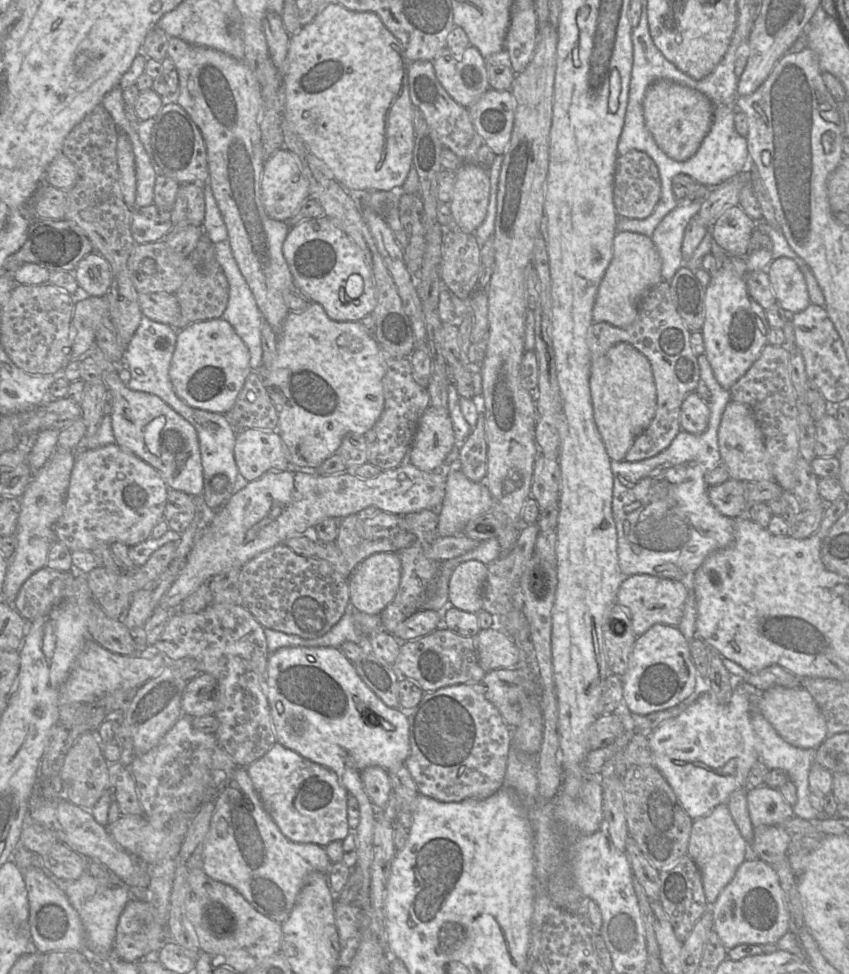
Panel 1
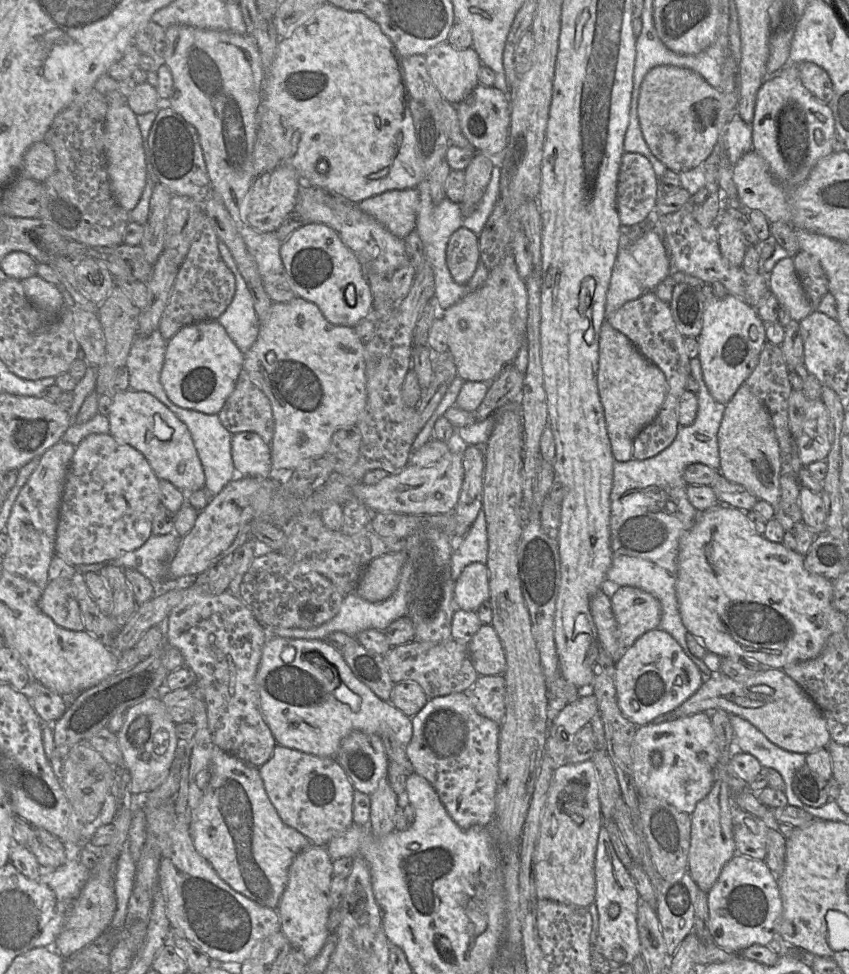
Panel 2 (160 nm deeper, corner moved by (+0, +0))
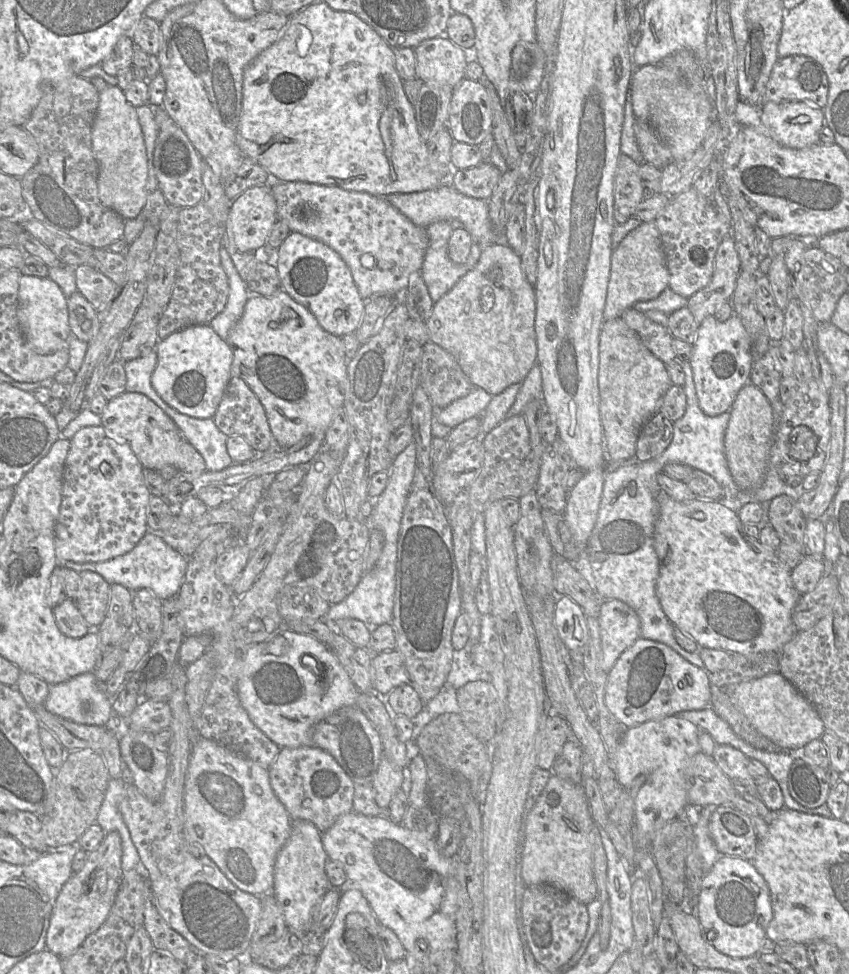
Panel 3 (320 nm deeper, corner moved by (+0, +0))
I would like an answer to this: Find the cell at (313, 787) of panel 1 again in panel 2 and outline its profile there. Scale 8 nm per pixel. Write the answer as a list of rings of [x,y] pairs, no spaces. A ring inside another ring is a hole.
[[[276,744],[273,754],[271,758],[262,766],[258,767],[259,769],[259,774],[263,780],[265,791],[275,807],[279,817],[283,821],[284,824],[287,826],[290,826],[297,831],[299,831],[301,834],[303,834],[307,839],[310,840],[311,844],[316,845],[316,846],[323,846],[326,847],[326,845],[332,840],[334,837],[342,834],[345,832],[353,823],[353,797],[354,797],[354,791],[355,788],[353,787],[351,781],[347,777],[345,771],[343,768],[340,766],[340,764],[336,761],[335,758],[331,757],[319,757],[316,755],[304,753],[301,751],[298,751],[296,749],[291,749],[287,747],[283,747],[281,745]]]

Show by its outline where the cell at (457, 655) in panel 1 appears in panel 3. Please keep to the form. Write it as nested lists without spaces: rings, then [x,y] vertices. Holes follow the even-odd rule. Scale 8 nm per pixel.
[[[397,650],[385,651],[372,658],[373,691],[387,696],[393,689],[409,684],[403,657]]]

